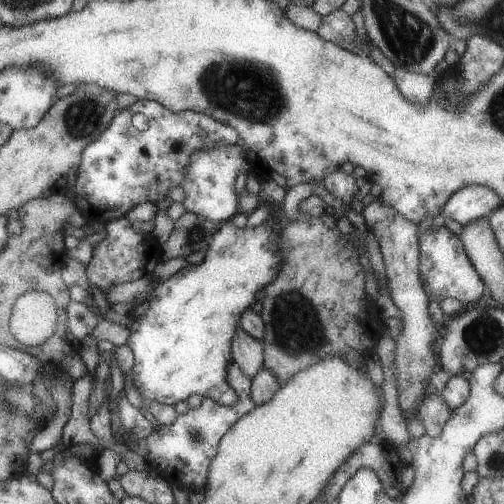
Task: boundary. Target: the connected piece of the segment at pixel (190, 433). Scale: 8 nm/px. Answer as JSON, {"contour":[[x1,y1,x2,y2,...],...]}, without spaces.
{"contour":[[232,361,227,369,227,381,236,391,237,406,219,405,211,398,205,398,199,407,189,409,184,415,178,415,171,425,155,426,147,437,149,464,172,486,180,483,190,492,195,486,206,490,209,466,218,450,220,439,238,419,256,408,251,397,251,378,244,375,241,368]]}

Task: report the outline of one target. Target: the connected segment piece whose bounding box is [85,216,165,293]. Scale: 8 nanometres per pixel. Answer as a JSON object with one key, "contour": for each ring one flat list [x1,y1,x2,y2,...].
{"contour":[[124,216,105,224,106,238,96,244,93,255,85,264,87,282,106,293,113,285,131,283,143,276,154,276,154,268,164,259,163,245,156,235,138,233,131,222]]}

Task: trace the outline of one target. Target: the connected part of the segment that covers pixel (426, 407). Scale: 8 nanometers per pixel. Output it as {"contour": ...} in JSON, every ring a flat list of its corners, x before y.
{"contour":[[434,392,426,394,419,404,419,417,424,423,426,434,431,437,440,436,445,422,452,416,452,411,439,394]]}

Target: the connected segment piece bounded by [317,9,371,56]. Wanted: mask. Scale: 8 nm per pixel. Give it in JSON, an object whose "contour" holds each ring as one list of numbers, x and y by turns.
{"contour":[[342,9,323,15,318,34,327,41,334,41,343,49,368,56,371,51,369,40,361,42,352,17]]}

